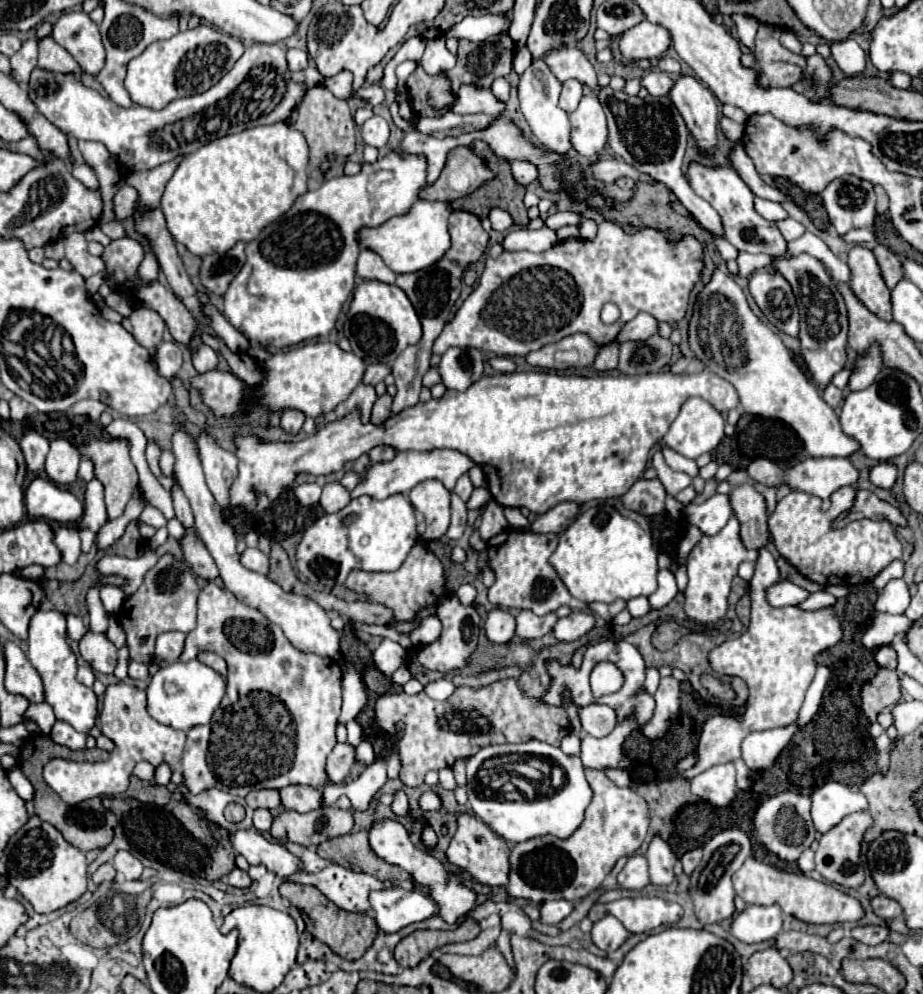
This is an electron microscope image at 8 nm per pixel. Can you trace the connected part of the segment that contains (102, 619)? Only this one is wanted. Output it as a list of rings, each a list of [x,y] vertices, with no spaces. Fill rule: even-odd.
[[[98,588],[88,590],[88,630],[96,634],[104,634],[108,628],[108,614],[100,602]]]

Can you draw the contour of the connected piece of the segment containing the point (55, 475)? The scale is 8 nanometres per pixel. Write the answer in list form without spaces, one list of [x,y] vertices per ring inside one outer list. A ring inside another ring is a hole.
[[[58,438],[50,444],[46,456],[46,474],[56,484],[72,484],[76,480],[80,463],[78,448],[69,440]]]

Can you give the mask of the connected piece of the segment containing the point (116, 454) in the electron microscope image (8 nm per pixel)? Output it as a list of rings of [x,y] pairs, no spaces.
[[[112,438],[112,440],[92,440],[90,444],[80,448],[80,454],[86,454],[94,462],[94,476],[104,484],[106,496],[106,512],[108,518],[122,516],[128,500],[138,488],[138,474],[130,460],[130,442],[126,438]]]

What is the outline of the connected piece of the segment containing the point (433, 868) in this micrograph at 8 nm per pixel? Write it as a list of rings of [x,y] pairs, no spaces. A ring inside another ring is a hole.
[[[394,820],[374,822],[374,826],[370,828],[370,846],[380,858],[384,858],[390,864],[398,864],[400,868],[410,872],[412,878],[418,884],[428,886],[432,900],[440,906],[440,916],[448,924],[456,924],[460,918],[464,918],[466,914],[470,914],[478,906],[478,894],[464,884],[462,876],[460,874],[450,874],[434,856],[416,848],[412,844],[412,840],[408,838],[408,834],[404,832],[404,826],[400,822],[394,822]]]

